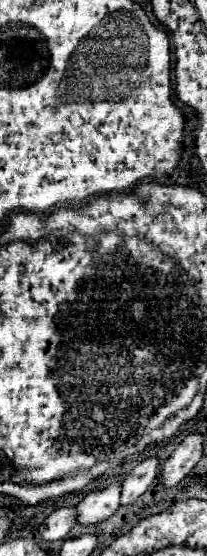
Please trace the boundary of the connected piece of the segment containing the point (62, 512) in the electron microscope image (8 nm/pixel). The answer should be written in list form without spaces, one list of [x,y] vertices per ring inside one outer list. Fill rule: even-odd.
[[[62,506],[54,510],[40,526],[40,536],[44,540],[64,540],[66,534],[76,526],[76,506]]]

